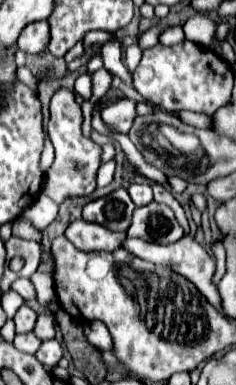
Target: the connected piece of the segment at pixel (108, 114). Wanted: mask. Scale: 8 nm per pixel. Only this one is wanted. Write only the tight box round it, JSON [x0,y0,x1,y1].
[102,98,136,134]

